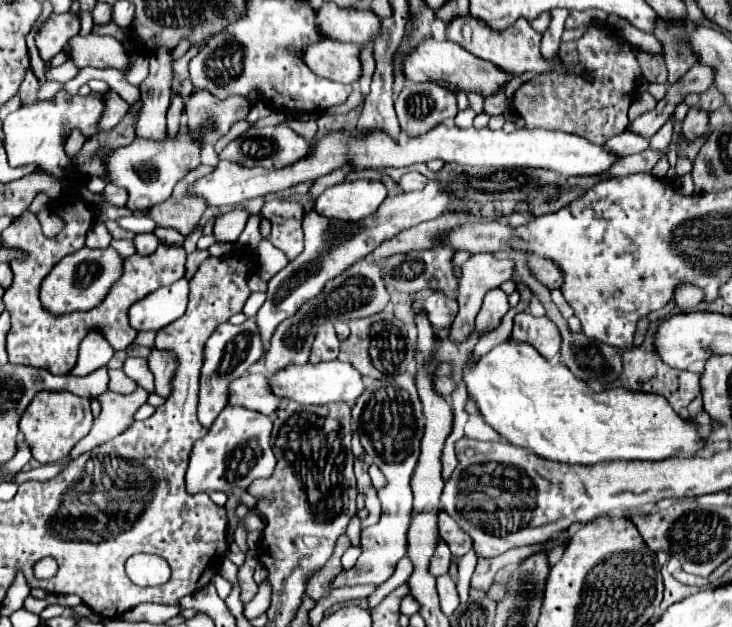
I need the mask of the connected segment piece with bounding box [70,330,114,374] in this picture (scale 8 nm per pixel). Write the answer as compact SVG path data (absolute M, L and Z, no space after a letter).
M92 330L84 338L84 346L80 348L80 358L76 362L76 368L70 374L88 374L100 366L106 366L112 358L114 348L108 344L108 340L96 330Z

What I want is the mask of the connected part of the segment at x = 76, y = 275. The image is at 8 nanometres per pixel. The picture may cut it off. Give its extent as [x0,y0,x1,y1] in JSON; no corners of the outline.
[40,248,122,316]

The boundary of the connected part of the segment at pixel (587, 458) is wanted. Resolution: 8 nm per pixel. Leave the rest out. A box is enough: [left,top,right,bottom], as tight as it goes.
[462,338,702,464]

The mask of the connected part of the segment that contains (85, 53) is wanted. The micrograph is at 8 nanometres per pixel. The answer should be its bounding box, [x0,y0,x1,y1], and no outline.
[68,36,128,68]

